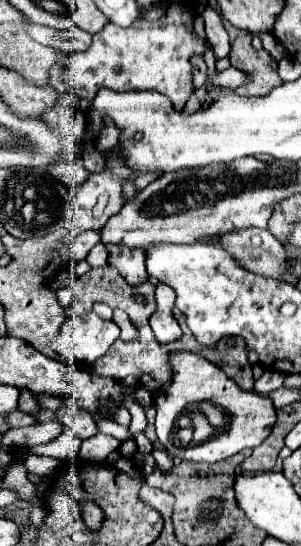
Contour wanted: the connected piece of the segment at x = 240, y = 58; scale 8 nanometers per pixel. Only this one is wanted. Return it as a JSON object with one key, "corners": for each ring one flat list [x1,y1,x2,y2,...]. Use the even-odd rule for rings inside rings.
{"corners":[[244,33,232,43,232,65,250,75,250,81,240,85,236,93,242,97,262,97,268,95,276,85,282,85,282,79,278,77,278,61,272,59,272,55,264,49,256,51,250,41,252,33]]}

